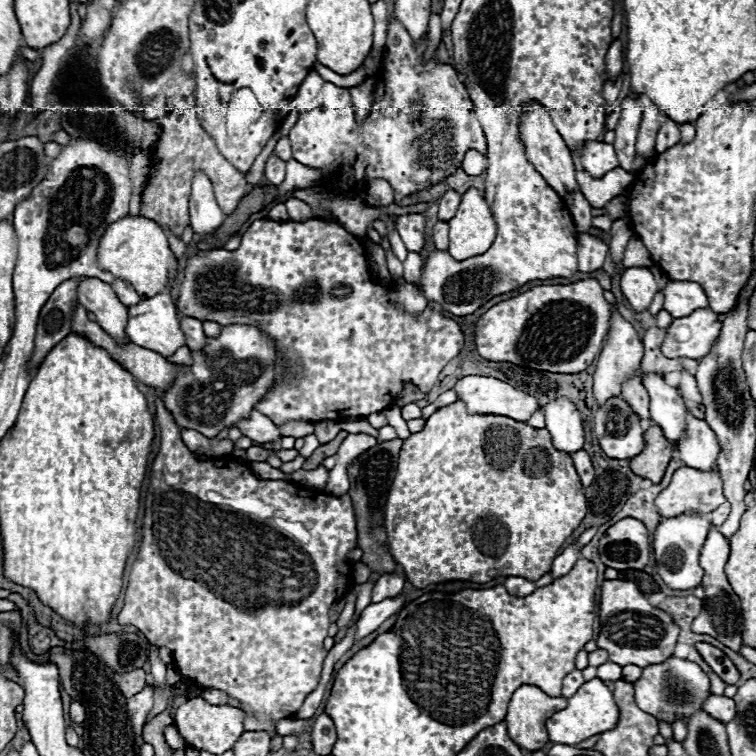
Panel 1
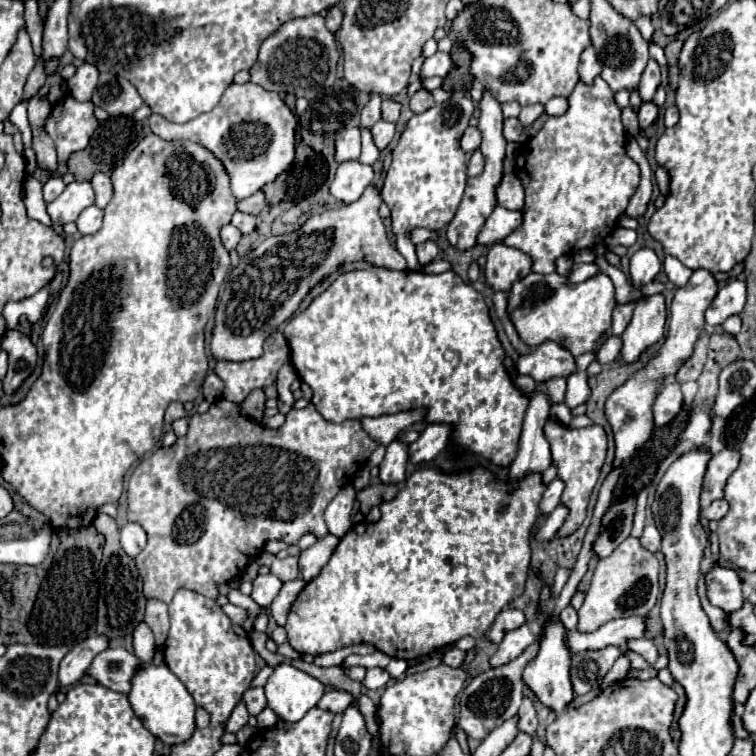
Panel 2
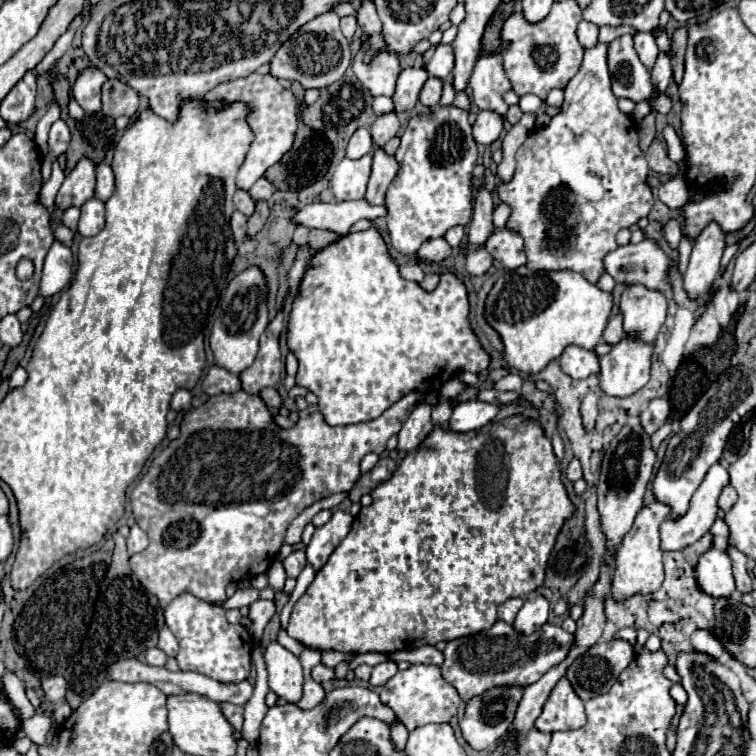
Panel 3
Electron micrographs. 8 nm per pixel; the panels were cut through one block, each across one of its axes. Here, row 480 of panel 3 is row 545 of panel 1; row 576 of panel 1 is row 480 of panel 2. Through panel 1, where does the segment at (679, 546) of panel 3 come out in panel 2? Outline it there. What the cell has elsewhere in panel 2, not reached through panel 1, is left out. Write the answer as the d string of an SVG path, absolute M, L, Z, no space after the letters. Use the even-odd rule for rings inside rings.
M728 448L710 458L702 484L702 500L700 500L702 508L712 504L712 500L722 498L726 480L738 468L738 462L740 462L740 452Z

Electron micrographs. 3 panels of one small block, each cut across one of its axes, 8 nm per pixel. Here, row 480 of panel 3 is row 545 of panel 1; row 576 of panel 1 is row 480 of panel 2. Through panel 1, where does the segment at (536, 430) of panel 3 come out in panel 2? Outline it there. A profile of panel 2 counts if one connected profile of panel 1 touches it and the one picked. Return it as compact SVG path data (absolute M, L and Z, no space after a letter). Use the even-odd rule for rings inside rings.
M422 468L416 470L404 484L404 488L398 492L398 496L390 502L382 502L380 504L380 512L384 514L384 518L380 518L380 522L376 524L356 524L338 544L338 548L334 550L332 558L328 560L328 564L322 568L322 572L304 586L304 590L298 594L296 602L292 604L290 612L288 612L288 622L286 622L286 634L288 634L288 642L294 650L298 650L300 654L310 654L310 656L320 656L326 652L334 652L338 648L344 646L352 646L352 644L360 644L360 642L370 642L374 644L380 652L388 654L390 658L404 658L404 660L414 660L420 656L426 656L442 646L454 644L464 636L472 636L472 638L482 638L484 632L488 632L488 628L492 626L494 618L498 616L498 612L510 604L514 598L518 598L524 592L524 582L528 576L528 564L530 564L530 534L532 528L536 524L538 518L538 502L542 498L544 486L540 482L540 476L528 476L528 480L524 480L524 484L520 484L520 488L516 488L516 492L512 496L508 496L508 484L506 482L496 482L492 478L492 474L488 470L470 470L464 474L442 474L436 468Z

